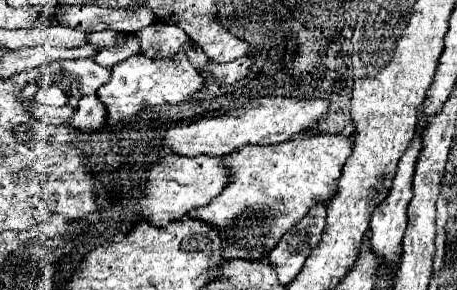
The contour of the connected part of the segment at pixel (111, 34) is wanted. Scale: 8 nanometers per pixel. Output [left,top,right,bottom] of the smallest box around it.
[89,31,117,49]

